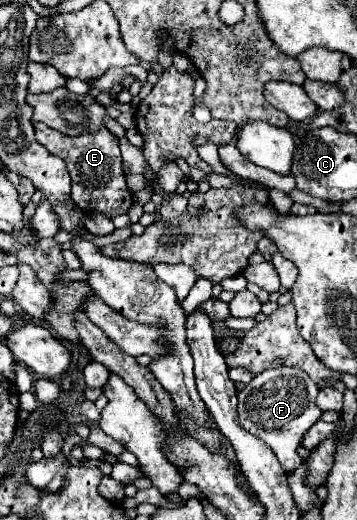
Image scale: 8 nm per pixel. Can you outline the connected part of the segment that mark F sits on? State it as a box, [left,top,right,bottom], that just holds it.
[238,367,322,471]

